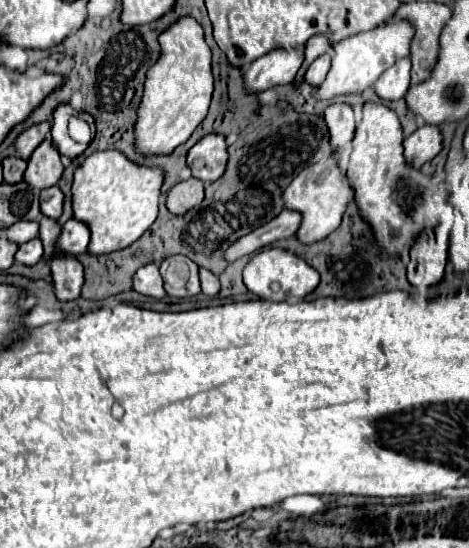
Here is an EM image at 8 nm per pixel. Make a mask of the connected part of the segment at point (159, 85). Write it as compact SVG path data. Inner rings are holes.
M180 18L160 34L162 58L148 70L144 96L138 108L136 146L142 154L170 154L186 142L204 120L212 98L212 54L204 42L204 32L194 18Z

